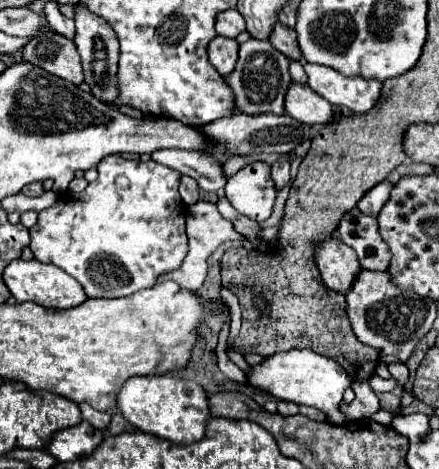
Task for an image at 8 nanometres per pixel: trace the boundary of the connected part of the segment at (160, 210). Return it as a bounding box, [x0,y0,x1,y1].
[30,156,188,298]

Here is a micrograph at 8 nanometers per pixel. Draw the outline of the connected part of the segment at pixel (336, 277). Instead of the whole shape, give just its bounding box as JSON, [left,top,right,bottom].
[316,236,360,294]

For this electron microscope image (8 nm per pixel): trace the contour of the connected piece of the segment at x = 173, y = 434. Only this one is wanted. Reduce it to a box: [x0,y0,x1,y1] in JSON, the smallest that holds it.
[116,374,210,444]

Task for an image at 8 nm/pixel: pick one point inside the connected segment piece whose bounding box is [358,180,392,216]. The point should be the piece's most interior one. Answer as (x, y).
(371, 203)

